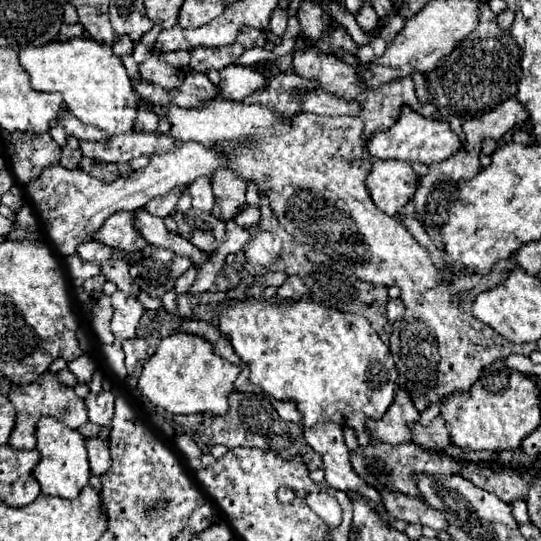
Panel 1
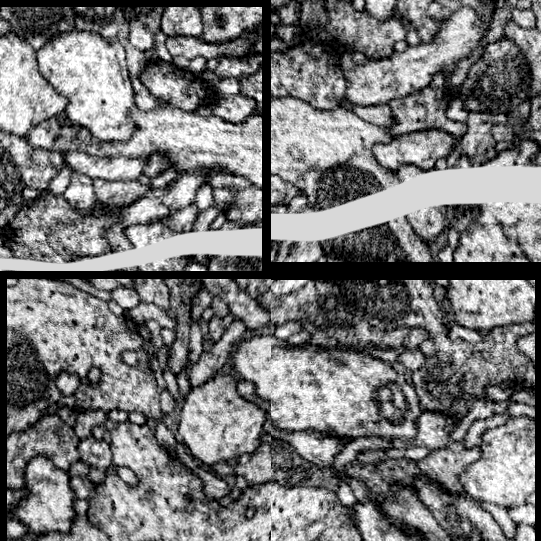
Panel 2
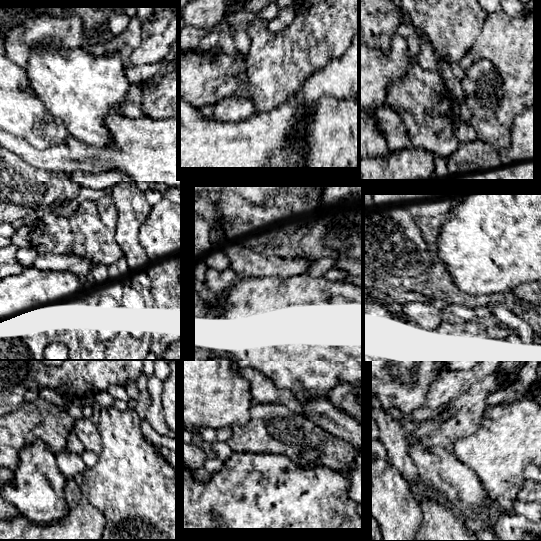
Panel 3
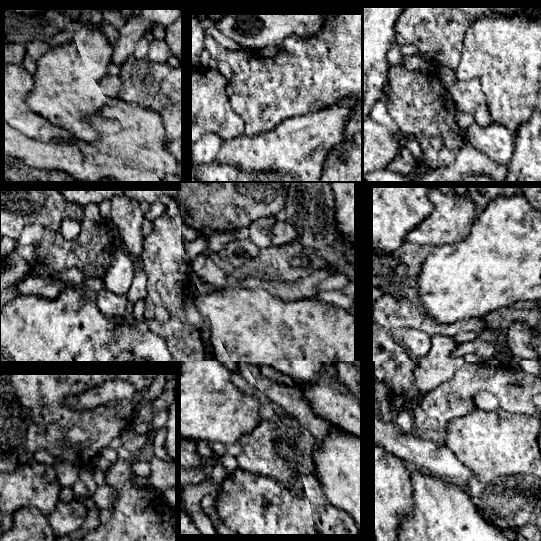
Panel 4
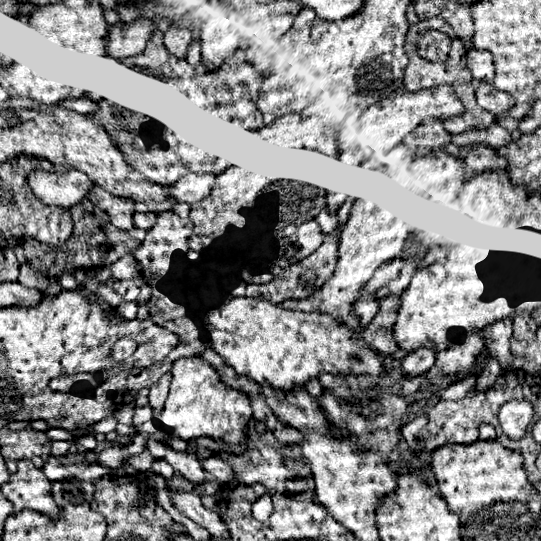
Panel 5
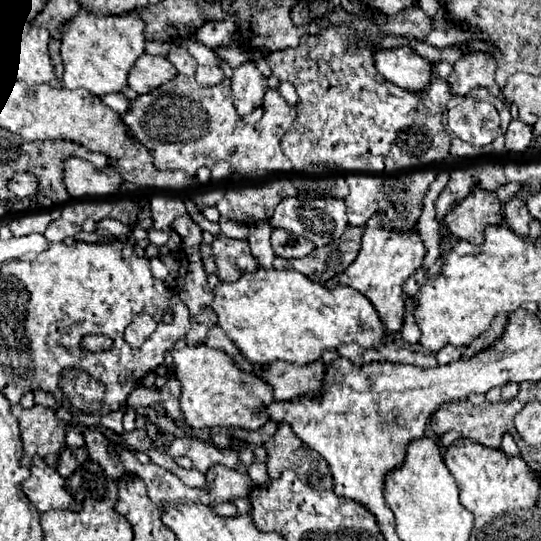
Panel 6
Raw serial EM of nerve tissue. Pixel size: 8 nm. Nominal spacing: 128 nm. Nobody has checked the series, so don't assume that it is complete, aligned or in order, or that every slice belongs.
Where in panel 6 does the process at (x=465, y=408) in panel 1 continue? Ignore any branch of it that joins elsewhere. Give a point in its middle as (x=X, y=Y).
(x=512, y=527)

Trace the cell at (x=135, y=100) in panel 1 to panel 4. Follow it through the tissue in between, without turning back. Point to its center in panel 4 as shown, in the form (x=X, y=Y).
(x=74, y=82)

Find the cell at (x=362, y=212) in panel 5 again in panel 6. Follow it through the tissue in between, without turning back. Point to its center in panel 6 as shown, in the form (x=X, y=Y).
(x=389, y=255)

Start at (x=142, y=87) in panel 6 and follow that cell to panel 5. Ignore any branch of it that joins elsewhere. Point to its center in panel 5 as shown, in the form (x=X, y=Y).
(x=127, y=39)

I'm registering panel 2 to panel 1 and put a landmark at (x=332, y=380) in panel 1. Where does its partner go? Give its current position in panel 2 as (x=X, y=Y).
(x=349, y=416)

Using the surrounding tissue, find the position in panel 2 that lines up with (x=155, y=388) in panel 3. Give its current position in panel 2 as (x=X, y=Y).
(x=171, y=413)

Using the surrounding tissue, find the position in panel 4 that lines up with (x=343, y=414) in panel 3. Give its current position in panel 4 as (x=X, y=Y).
(x=336, y=416)

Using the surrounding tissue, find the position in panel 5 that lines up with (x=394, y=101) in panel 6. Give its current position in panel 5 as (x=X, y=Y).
(x=349, y=44)

